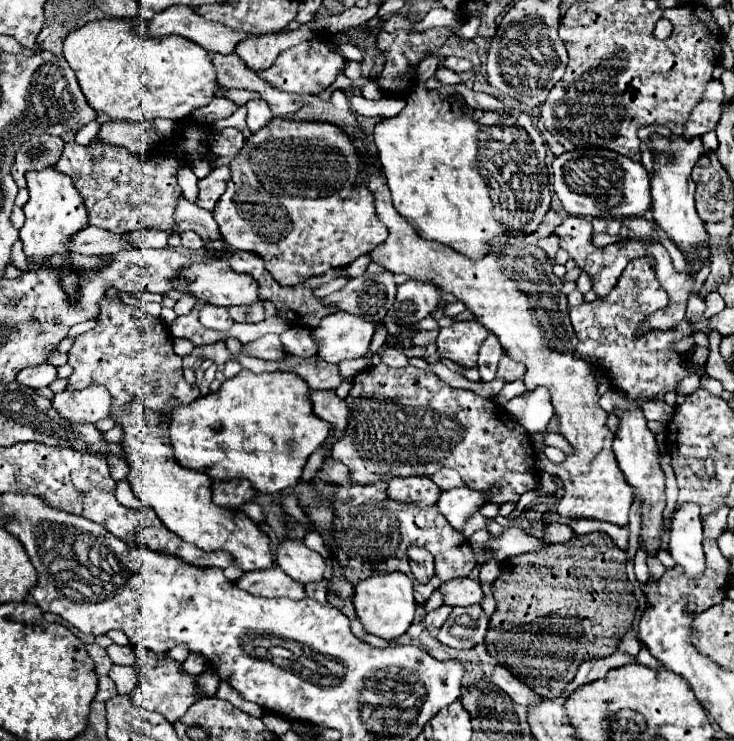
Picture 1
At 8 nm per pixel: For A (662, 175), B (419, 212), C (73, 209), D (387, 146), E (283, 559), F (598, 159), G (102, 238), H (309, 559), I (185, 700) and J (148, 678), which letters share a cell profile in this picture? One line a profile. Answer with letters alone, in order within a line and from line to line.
A
B D
C
E H
F
G
I J

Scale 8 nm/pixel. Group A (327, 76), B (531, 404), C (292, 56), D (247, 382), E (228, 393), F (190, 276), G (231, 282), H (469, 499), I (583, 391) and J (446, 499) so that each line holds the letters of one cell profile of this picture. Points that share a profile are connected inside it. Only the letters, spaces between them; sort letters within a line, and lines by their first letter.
A C
B
D E
F G
H J
I

